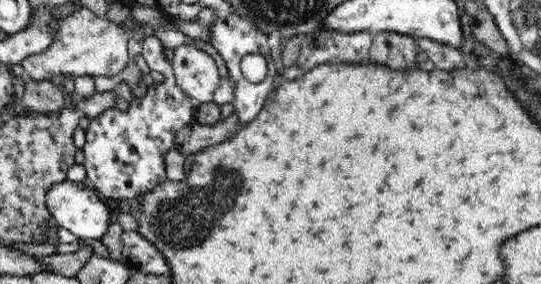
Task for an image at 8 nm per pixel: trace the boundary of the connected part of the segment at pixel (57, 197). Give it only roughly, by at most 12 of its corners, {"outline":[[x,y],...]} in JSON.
{"outline":[[86,182],[54,184],[46,205],[59,227],[101,240],[112,205]]}

